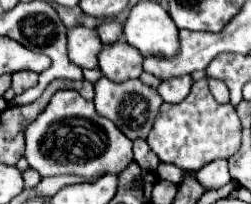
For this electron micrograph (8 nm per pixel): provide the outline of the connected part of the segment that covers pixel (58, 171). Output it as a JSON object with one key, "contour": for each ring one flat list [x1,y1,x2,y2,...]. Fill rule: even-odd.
{"contour":[[56,91,46,109,26,127,24,137,24,157,42,177,76,175,98,179,120,173,132,161,132,141,112,121,98,115,94,103,82,99,78,91]]}

